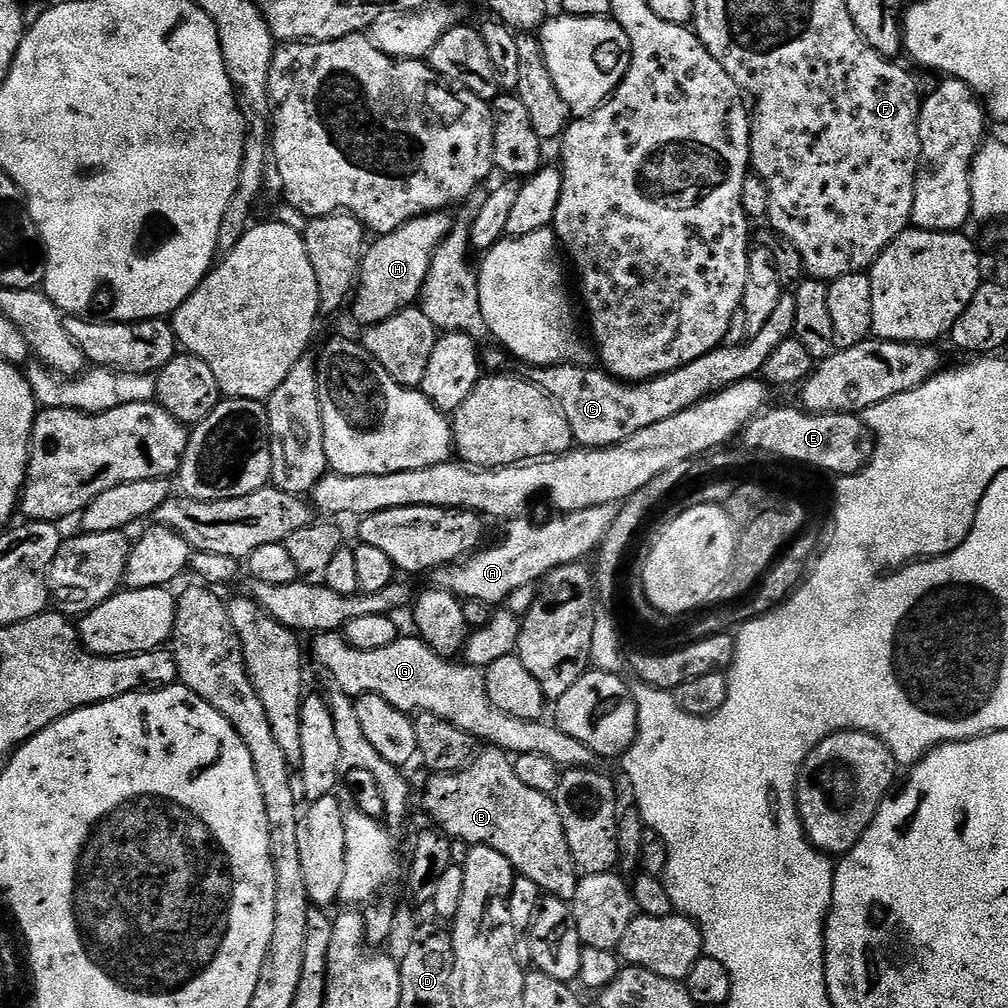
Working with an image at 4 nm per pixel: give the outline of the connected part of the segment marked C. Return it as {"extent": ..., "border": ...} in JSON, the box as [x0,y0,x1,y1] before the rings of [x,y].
{"extent":[534,295,795,449],"border":[[[781,295],[778,307],[774,309],[774,314],[770,314],[766,326],[762,326],[758,334],[748,336],[745,344],[729,343],[721,346],[678,370],[668,372],[665,376],[656,376],[652,380],[629,386],[599,367],[583,368],[583,363],[569,362],[537,367],[534,383],[556,403],[570,426],[573,441],[581,449],[609,448],[621,444],[626,438],[638,434],[638,430],[654,422],[662,422],[686,410],[711,393],[720,392],[743,380],[759,377],[766,366],[766,358],[770,358],[775,348],[782,346],[782,342],[795,333],[795,305],[795,295]]]}

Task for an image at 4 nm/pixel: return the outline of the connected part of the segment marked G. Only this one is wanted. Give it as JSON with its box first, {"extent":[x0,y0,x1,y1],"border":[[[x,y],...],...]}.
{"extent":[312,632,598,770],"border":[[[321,632],[313,639],[316,641],[312,644],[312,656],[332,675],[332,680],[336,683],[333,685],[350,697],[357,698],[369,692],[380,695],[386,702],[405,714],[419,714],[421,712],[438,714],[438,718],[446,718],[446,722],[458,726],[458,730],[466,730],[477,741],[485,740],[483,742],[485,745],[501,748],[503,752],[516,756],[542,754],[542,758],[550,758],[550,762],[559,764],[564,770],[590,768],[597,763],[598,757],[591,750],[582,746],[582,742],[578,742],[578,738],[570,738],[570,734],[557,728],[555,723],[544,724],[543,719],[514,718],[510,714],[498,710],[498,706],[494,706],[494,702],[490,702],[490,698],[486,694],[484,673],[481,669],[472,668],[463,662],[452,664],[456,662],[439,656],[426,641],[420,639],[419,635],[411,635],[401,635],[400,639],[395,640],[390,646],[382,646],[382,650],[358,650],[354,646],[350,646],[340,632]]]}

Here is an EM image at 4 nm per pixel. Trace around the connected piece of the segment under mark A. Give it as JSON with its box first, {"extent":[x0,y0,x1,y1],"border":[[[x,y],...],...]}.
{"extent":[430,504,617,606],"border":[[[614,504],[590,506],[586,510],[553,515],[553,520],[548,520],[545,524],[538,525],[537,528],[528,521],[528,518],[517,518],[505,527],[508,529],[505,530],[504,537],[501,540],[496,540],[493,544],[485,543],[467,558],[455,564],[447,564],[445,568],[435,569],[430,576],[432,578],[431,583],[435,587],[445,588],[448,592],[453,592],[455,596],[460,597],[461,601],[477,600],[483,604],[493,606],[503,605],[500,603],[511,592],[516,592],[519,588],[526,587],[527,584],[533,583],[532,585],[535,585],[558,566],[574,564],[591,557],[599,549],[600,543],[606,538],[610,526],[614,526],[617,511],[617,505]]]}

